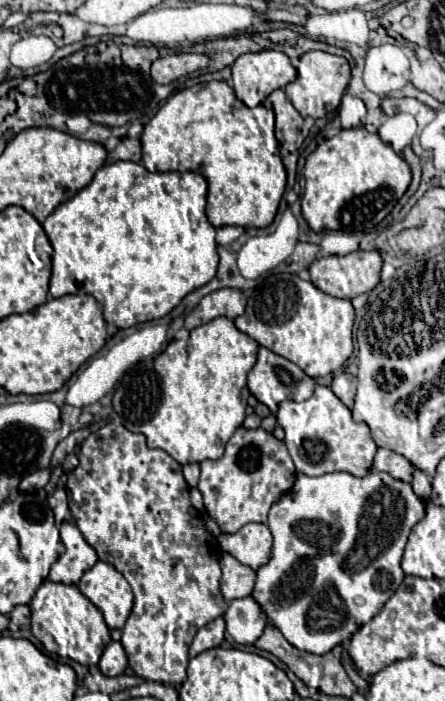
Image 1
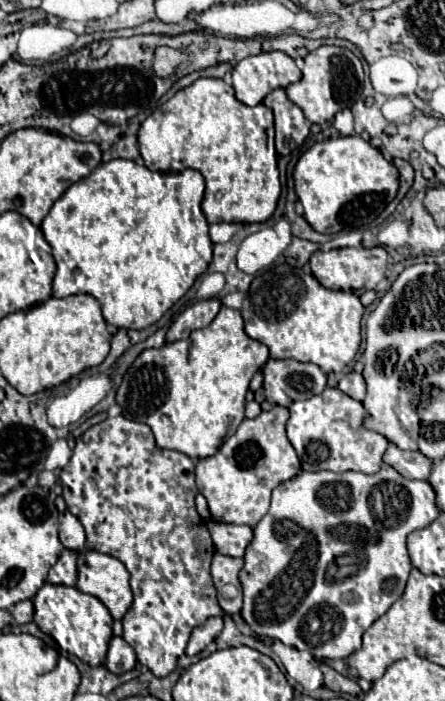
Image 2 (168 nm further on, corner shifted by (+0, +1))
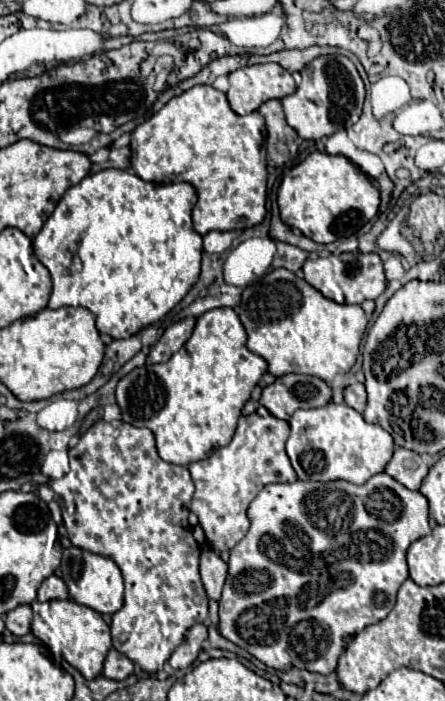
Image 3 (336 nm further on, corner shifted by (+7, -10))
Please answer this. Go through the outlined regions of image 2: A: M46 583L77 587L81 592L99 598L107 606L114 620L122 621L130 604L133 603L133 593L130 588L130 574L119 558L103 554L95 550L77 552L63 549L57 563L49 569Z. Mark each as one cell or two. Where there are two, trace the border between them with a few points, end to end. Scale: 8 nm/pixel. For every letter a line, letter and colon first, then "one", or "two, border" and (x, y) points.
A: two, border (78, 552), (76, 556), (76, 586)

